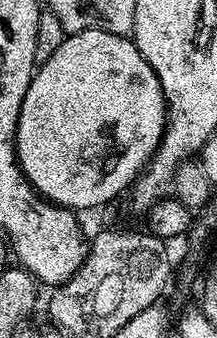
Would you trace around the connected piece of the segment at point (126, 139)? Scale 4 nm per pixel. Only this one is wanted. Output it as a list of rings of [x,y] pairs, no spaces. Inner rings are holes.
[[[84,30],[78,34],[70,34],[65,37],[63,44],[51,52],[51,56],[36,67],[31,84],[27,88],[27,96],[23,96],[21,115],[17,121],[17,163],[21,165],[21,171],[25,173],[25,179],[33,185],[41,197],[53,202],[56,206],[63,206],[66,210],[82,212],[81,210],[93,210],[112,198],[117,198],[126,193],[136,182],[138,174],[145,169],[149,157],[157,151],[159,140],[165,131],[165,97],[163,88],[147,60],[139,52],[139,48],[133,42],[132,37],[123,34],[113,34],[109,30]]]

